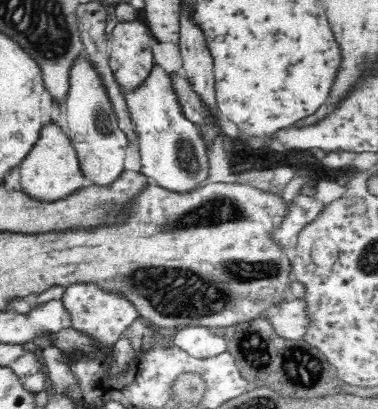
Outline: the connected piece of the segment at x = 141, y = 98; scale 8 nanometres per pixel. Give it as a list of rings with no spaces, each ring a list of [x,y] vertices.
[[[154,63],[138,86],[120,91],[138,140],[142,173],[155,184],[174,191],[189,191],[206,183],[209,176],[207,142],[202,129],[182,112],[170,72]]]

